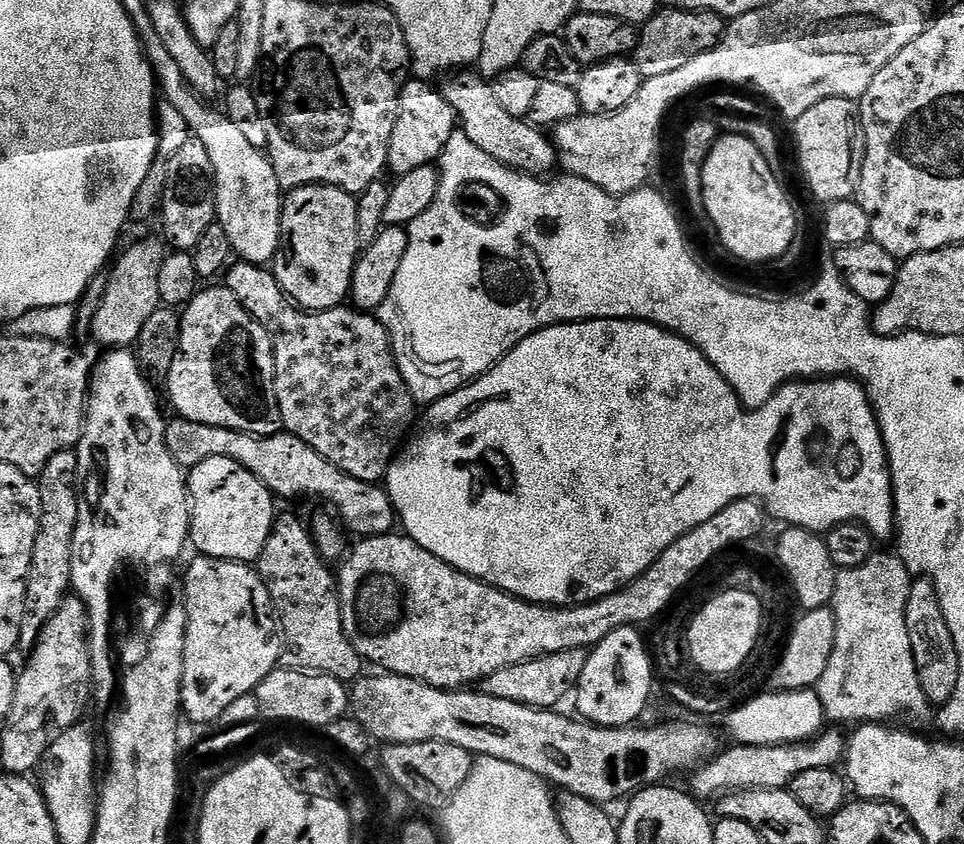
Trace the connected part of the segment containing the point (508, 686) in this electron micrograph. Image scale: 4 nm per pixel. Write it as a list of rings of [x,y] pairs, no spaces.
[[[585,649],[570,650],[562,654],[540,656],[536,660],[527,660],[514,666],[506,666],[484,680],[479,681],[479,691],[490,694],[490,698],[506,698],[506,702],[518,702],[531,708],[555,709],[564,699],[573,695],[580,683],[582,670],[586,670],[588,652]]]

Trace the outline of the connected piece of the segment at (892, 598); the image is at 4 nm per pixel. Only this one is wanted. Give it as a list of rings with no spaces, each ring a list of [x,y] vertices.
[[[877,550],[862,566],[842,568],[836,573],[836,589],[831,609],[836,614],[836,637],[830,654],[830,666],[816,683],[815,694],[822,702],[824,715],[833,725],[859,726],[869,722],[888,722],[891,716],[901,716],[920,724],[928,716],[930,705],[918,682],[918,666],[910,646],[910,630],[906,626],[906,598],[910,598],[913,575],[906,570],[899,555]]]

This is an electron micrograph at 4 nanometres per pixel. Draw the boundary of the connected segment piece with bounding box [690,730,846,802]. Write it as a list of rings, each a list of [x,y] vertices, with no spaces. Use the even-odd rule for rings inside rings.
[[[840,730],[828,731],[821,731],[819,736],[802,744],[736,744],[732,748],[725,747],[713,760],[700,765],[691,773],[691,795],[700,802],[706,802],[729,794],[739,794],[742,790],[787,789],[792,780],[806,770],[836,768],[839,760],[841,763],[846,756],[846,736]]]

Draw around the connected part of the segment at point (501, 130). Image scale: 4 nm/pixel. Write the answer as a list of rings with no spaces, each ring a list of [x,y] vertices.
[[[464,70],[459,74],[453,75],[452,81],[448,85],[443,85],[442,91],[446,102],[450,102],[450,106],[456,111],[459,131],[466,134],[466,138],[470,138],[470,142],[474,142],[474,146],[478,146],[478,150],[482,150],[482,154],[490,154],[490,158],[494,158],[500,164],[505,164],[508,168],[514,168],[518,172],[527,172],[529,176],[544,178],[549,175],[548,172],[558,164],[558,154],[554,149],[553,143],[548,140],[543,131],[539,128],[533,128],[527,119],[519,120],[513,118],[511,114],[506,114],[506,110],[502,110],[502,105],[498,103],[498,98],[494,98],[494,90],[491,83],[483,76],[472,70]]]

